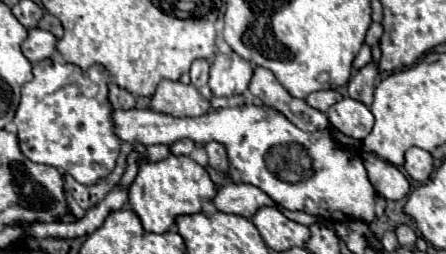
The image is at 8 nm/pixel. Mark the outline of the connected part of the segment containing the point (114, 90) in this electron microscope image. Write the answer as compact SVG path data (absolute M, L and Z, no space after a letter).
M110 84L110 104L112 104L112 108L128 110L128 108L134 108L136 100L128 90L122 90L116 84Z

